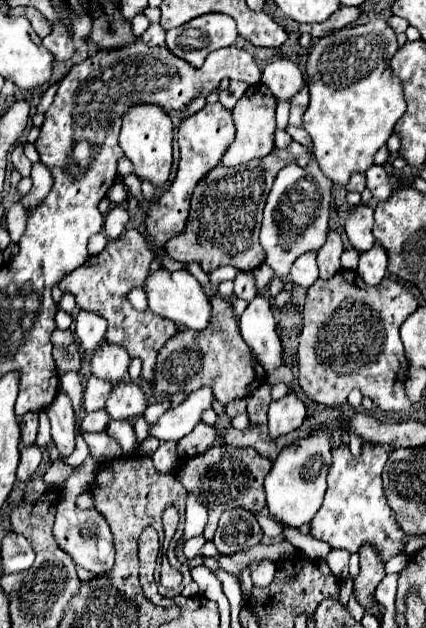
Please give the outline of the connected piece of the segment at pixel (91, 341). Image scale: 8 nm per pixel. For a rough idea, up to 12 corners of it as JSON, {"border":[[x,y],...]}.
{"border":[[90,311],[76,317],[76,339],[84,353],[100,347],[106,319]]}

